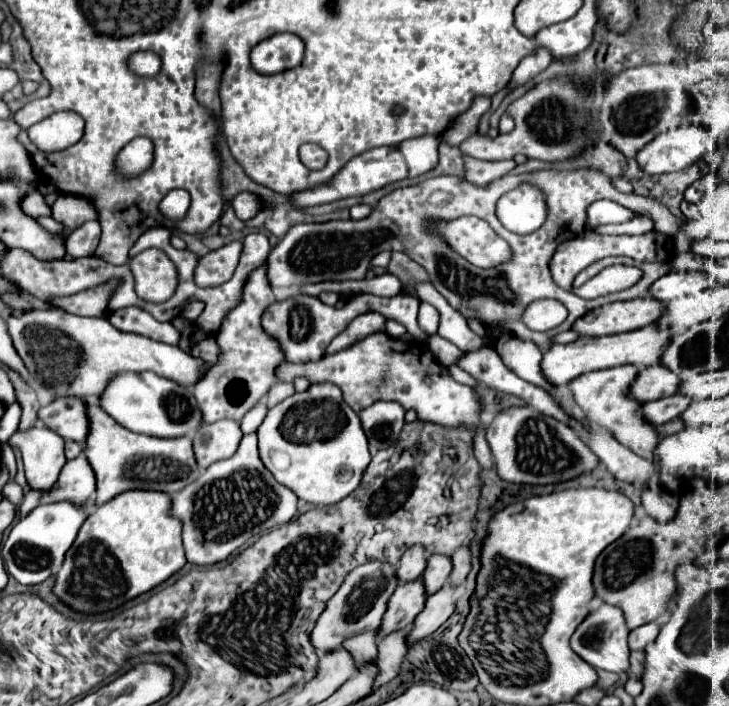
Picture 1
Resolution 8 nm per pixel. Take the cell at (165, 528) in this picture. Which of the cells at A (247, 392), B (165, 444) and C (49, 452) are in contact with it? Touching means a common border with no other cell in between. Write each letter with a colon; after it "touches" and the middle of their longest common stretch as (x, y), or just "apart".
A: apart
B: touches (133, 489)
C: apart

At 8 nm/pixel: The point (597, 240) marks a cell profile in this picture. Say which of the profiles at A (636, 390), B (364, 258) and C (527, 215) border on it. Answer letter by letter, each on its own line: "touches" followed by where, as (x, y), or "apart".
A: apart
B: touches (556, 250)
C: apart

